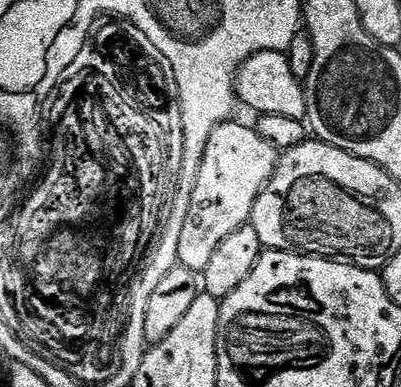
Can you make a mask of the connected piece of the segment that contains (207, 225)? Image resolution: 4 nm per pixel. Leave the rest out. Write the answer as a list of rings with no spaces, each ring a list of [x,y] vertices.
[[[235,122],[222,123],[209,137],[199,172],[189,187],[191,208],[179,231],[178,262],[200,273],[229,233],[237,233],[237,229],[250,224],[257,197],[279,168],[281,153],[278,149],[258,135],[254,126]]]

